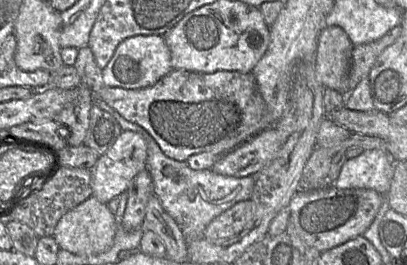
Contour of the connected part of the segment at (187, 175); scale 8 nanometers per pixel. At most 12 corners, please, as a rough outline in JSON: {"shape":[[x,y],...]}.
{"shape":[[100,98],[123,131],[147,145],[153,193],[187,244],[251,198],[252,176],[193,170]]}

